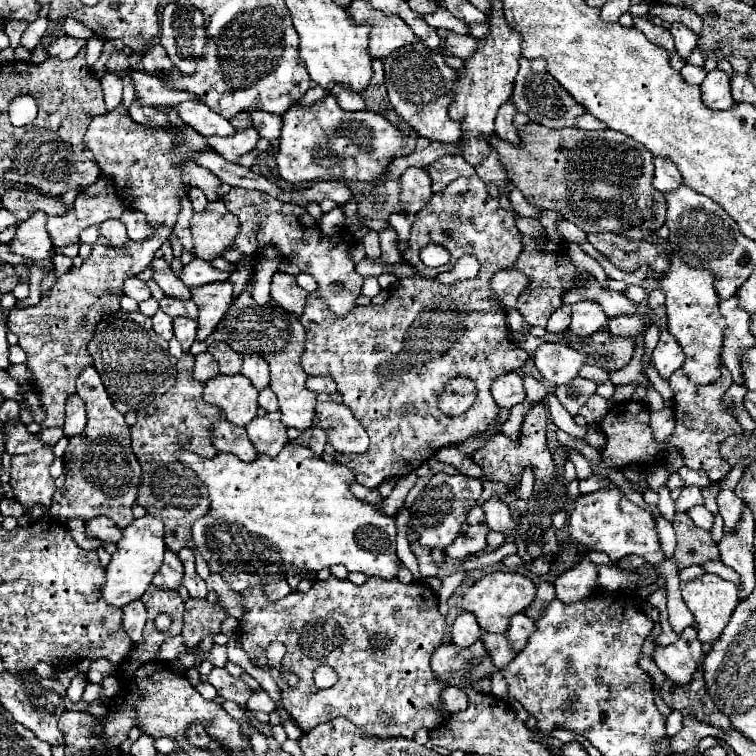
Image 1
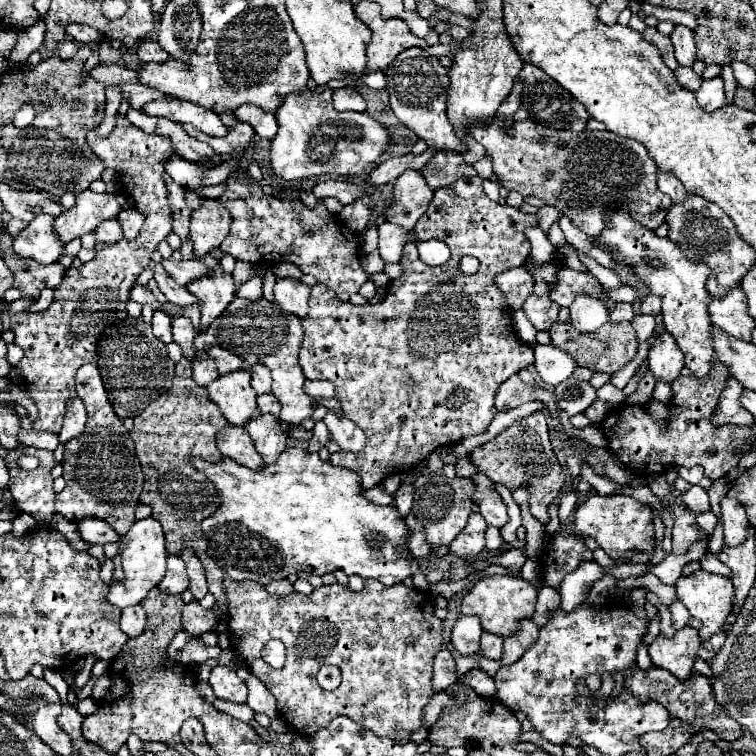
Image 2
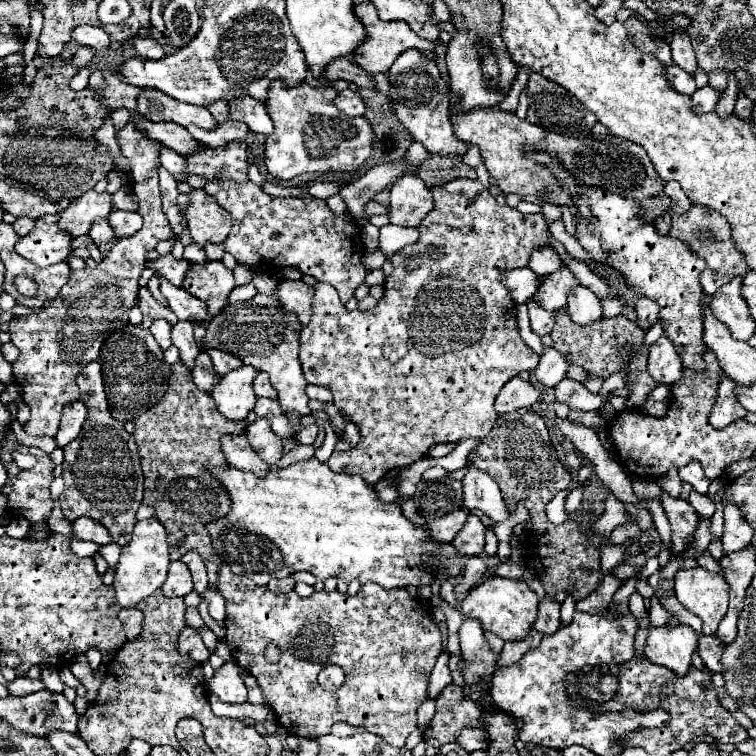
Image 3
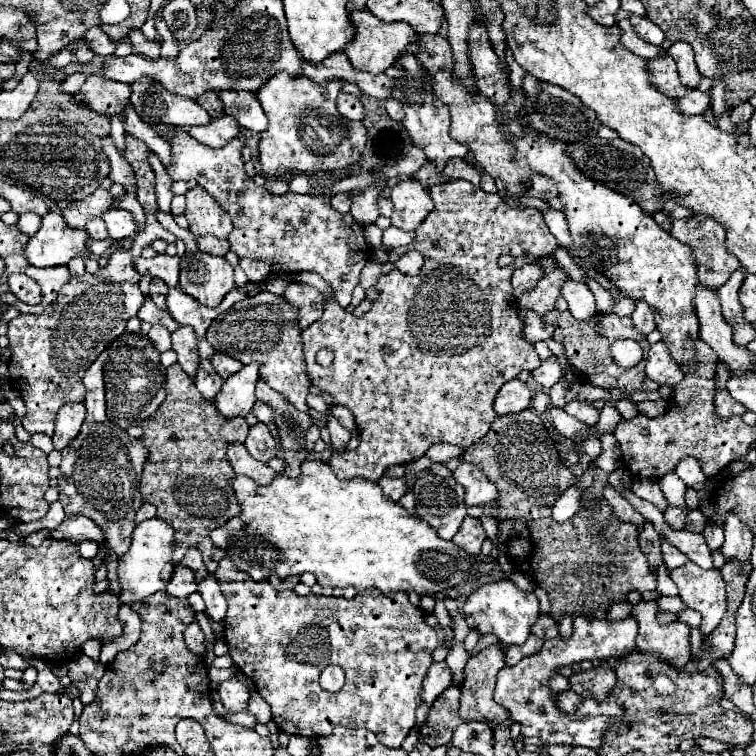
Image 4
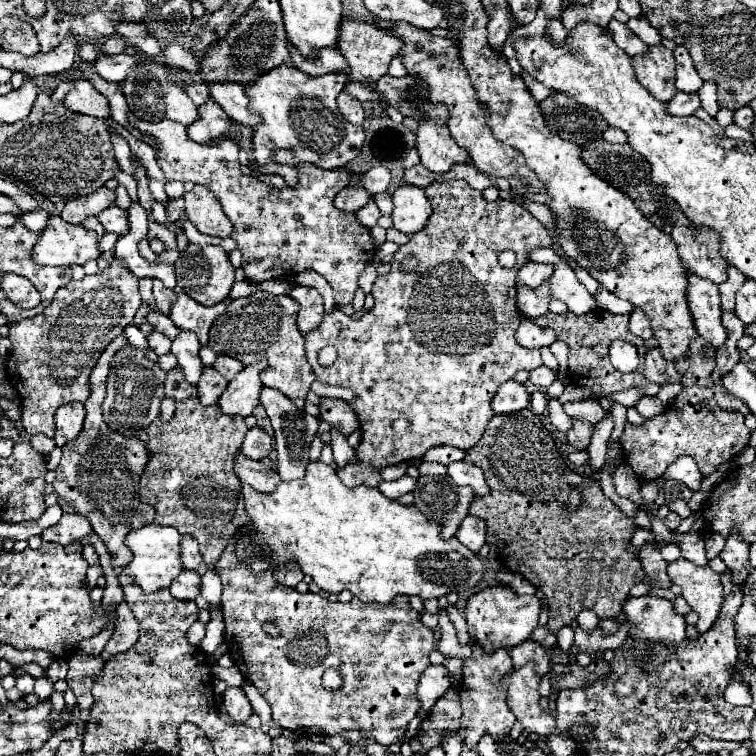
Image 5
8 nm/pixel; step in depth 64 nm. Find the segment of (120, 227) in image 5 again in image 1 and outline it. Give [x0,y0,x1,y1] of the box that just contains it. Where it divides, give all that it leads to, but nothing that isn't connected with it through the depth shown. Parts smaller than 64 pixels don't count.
[120,210,156,240]

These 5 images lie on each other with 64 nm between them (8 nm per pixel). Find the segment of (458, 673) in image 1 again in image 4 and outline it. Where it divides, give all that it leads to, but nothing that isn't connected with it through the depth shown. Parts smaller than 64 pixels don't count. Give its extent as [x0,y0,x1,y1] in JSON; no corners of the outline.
[422,662,452,704]

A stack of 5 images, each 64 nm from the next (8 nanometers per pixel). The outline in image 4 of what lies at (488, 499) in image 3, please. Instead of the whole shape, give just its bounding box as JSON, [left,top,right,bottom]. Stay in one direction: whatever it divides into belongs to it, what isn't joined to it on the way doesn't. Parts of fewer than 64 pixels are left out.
[454,462,496,510]

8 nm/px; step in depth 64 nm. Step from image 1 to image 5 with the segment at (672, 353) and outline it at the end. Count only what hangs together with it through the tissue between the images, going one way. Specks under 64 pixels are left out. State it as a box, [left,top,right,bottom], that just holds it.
[644,348,680,384]

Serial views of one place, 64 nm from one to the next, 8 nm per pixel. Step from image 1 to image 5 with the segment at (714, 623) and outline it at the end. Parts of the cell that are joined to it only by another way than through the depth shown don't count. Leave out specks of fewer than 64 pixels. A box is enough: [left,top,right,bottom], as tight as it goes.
[668,558,724,632]

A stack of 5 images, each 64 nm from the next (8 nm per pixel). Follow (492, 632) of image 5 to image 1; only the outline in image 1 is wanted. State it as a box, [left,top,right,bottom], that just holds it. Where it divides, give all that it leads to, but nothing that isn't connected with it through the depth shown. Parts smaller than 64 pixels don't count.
[462,572,536,632]

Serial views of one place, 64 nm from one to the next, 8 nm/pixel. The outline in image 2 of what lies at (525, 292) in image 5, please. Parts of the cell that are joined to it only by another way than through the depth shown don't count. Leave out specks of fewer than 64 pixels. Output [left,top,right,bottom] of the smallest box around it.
[550,268,618,310]

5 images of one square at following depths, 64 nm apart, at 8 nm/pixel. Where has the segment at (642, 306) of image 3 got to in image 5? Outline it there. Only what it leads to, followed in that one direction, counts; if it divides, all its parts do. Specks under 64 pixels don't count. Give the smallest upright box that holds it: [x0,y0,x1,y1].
[628,310,652,340]

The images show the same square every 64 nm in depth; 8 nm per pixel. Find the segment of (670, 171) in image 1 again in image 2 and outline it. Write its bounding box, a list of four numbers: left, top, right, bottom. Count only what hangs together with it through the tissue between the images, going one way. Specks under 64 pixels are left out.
[658,170,686,202]

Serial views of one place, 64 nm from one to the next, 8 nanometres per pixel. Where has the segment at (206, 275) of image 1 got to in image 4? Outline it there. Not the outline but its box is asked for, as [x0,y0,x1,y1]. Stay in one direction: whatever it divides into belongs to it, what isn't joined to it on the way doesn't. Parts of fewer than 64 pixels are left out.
[134,254,182,286]

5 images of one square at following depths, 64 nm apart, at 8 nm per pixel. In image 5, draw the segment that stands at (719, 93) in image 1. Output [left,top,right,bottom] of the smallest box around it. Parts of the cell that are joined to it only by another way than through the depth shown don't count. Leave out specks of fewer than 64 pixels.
[668,94,700,116]

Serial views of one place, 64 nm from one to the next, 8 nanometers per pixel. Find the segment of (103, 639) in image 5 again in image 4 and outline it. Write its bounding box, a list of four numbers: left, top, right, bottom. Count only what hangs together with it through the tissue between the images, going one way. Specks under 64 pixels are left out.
[82,639,102,661]

